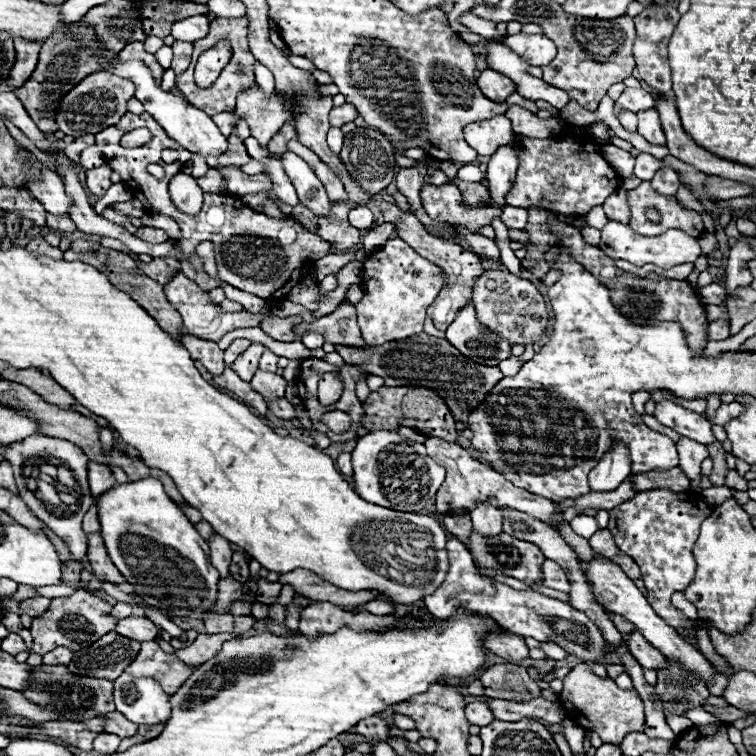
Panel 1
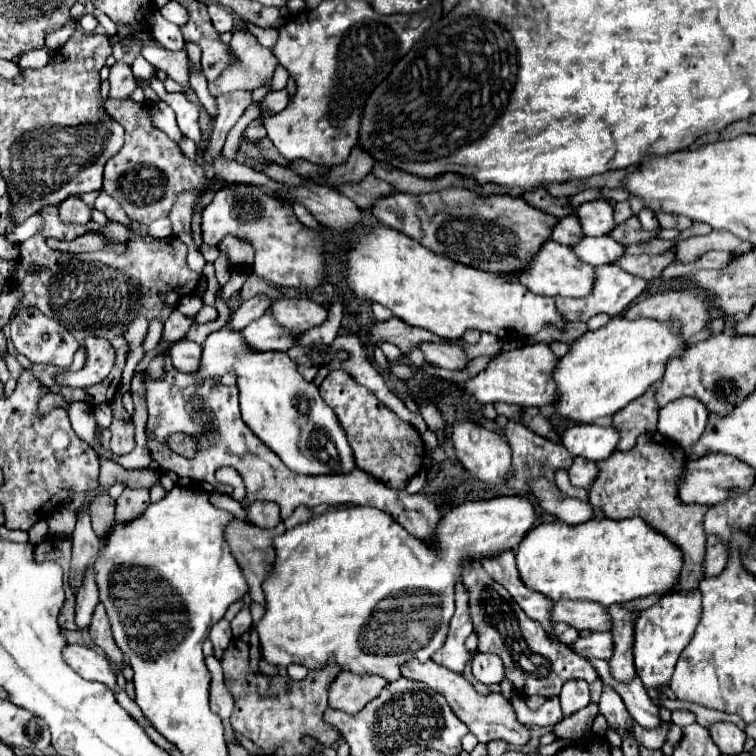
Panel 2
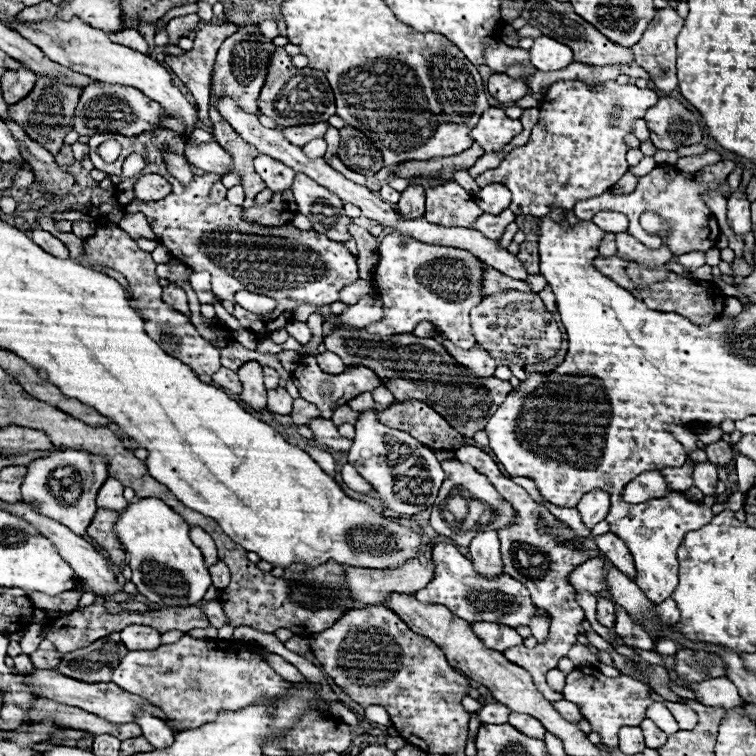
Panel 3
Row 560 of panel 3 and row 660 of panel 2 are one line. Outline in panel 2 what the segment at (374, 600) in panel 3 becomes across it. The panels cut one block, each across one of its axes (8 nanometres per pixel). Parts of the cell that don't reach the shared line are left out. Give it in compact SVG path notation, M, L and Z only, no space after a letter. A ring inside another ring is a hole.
M412 658L412 660L408 660L408 662L404 662L404 664L400 666L400 672L402 672L404 678L424 682L424 684L430 686L434 692L442 694L442 696L448 700L448 704L450 704L450 708L454 710L454 714L470 728L470 732L478 738L478 742L504 740L504 742L514 744L514 746L526 746L526 744L530 742L530 736L532 736L530 730L516 720L516 712L514 712L510 700L506 700L502 694L490 692L490 694L482 696L482 694L478 694L478 692L474 690L474 686L472 686L470 682L464 680L462 674L452 672L452 670L448 670L446 666L436 664L434 660L420 662L420 660Z

